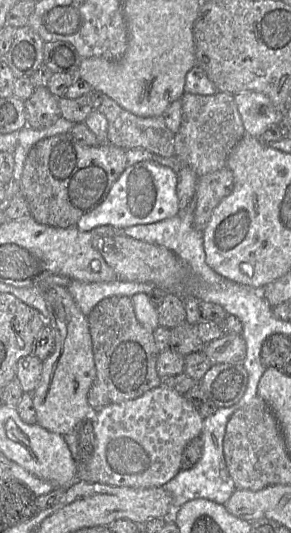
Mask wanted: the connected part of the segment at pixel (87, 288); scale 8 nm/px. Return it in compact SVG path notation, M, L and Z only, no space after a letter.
M72 280L67 287L82 313L86 316L105 298L112 296L126 296L131 298L138 293L148 294L154 288L156 287L150 283L122 280L95 283Z

